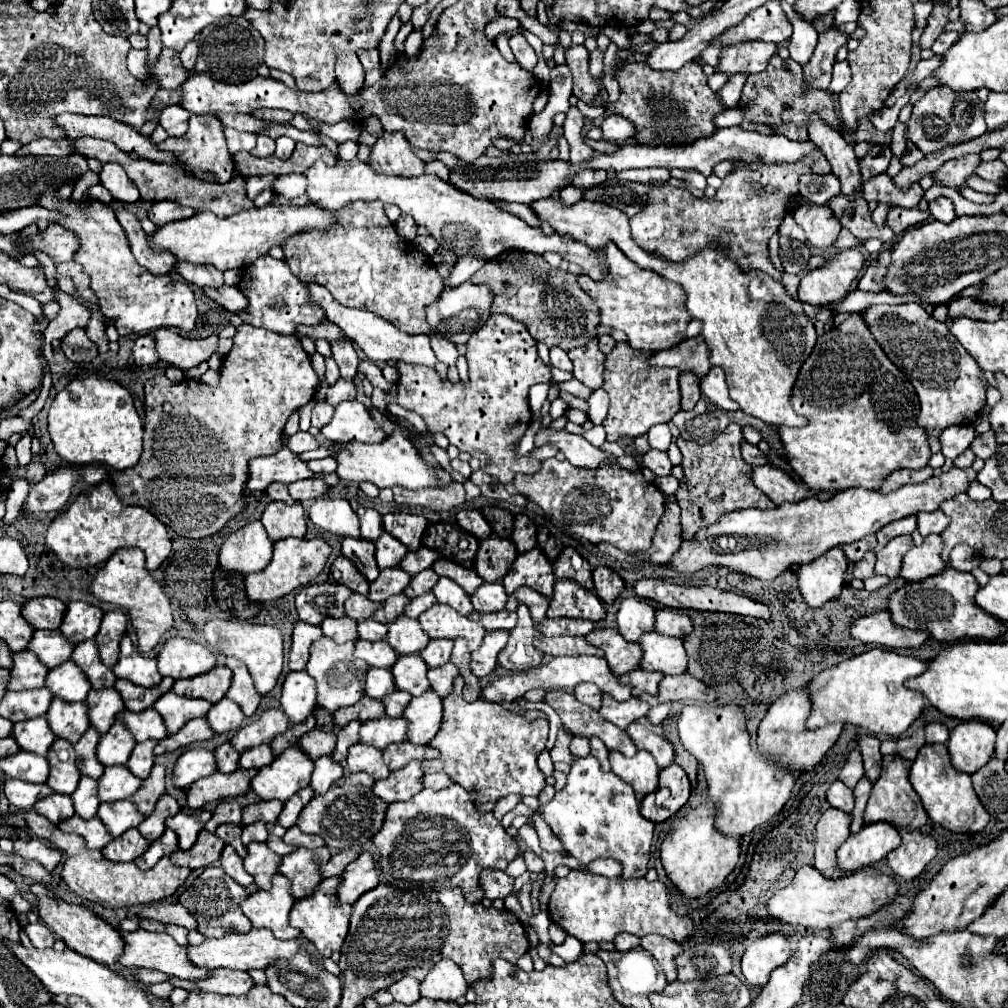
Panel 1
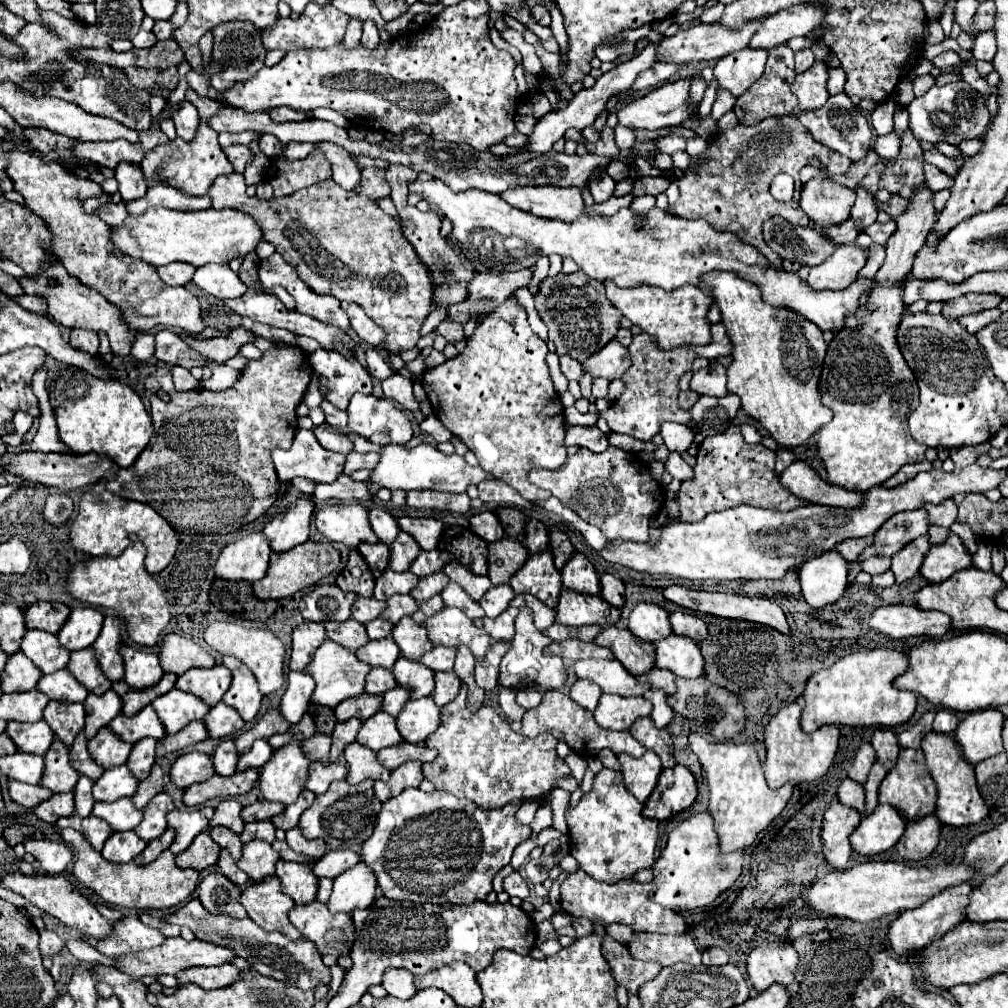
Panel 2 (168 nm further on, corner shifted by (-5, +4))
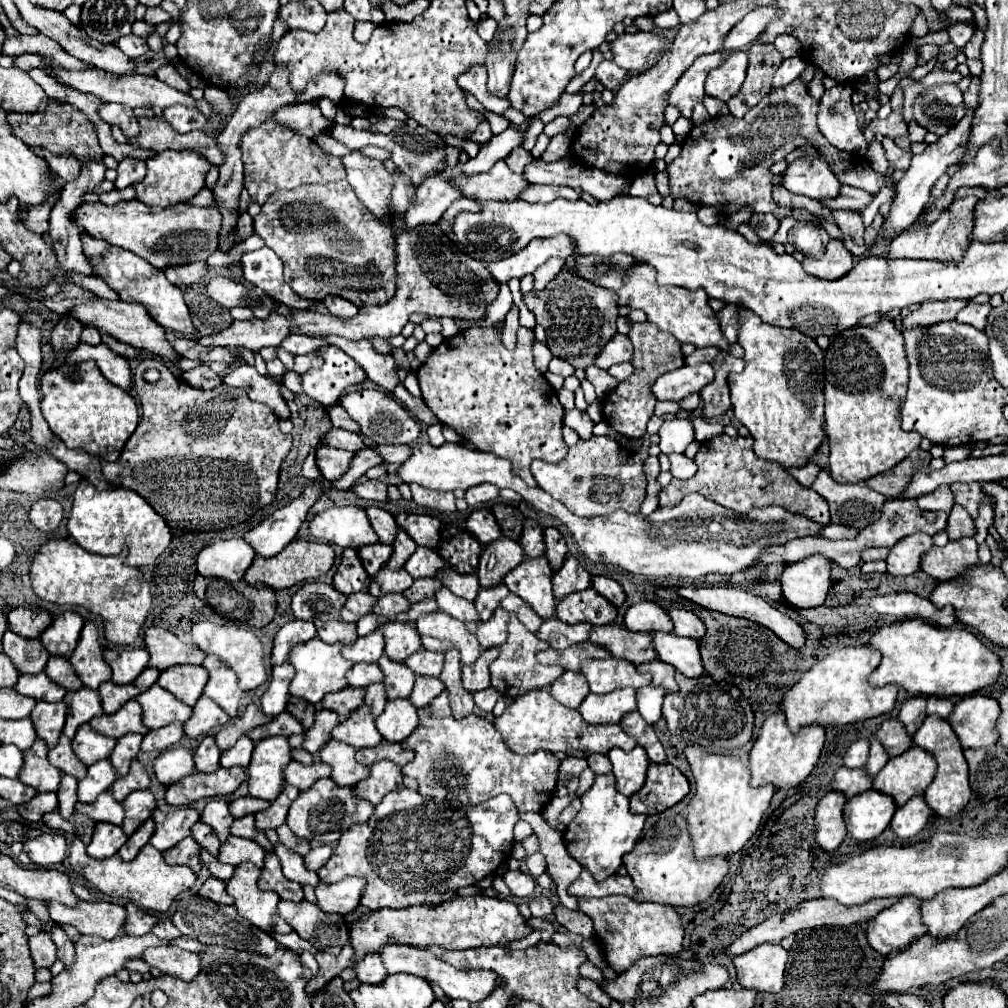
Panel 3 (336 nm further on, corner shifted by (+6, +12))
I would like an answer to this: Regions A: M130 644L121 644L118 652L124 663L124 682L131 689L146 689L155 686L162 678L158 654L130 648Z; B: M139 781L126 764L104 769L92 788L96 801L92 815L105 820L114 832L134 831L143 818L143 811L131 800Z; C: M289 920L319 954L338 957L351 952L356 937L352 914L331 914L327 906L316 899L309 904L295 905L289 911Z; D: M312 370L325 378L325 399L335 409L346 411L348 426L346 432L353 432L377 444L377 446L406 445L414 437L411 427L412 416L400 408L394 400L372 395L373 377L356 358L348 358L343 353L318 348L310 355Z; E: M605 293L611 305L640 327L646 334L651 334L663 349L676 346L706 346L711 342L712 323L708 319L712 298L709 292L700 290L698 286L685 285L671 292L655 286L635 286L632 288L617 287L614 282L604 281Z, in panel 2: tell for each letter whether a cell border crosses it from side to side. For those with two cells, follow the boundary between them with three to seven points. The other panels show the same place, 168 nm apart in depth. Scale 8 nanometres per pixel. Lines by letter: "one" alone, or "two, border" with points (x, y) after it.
A: one
B: two, border (130, 797), (124, 796), (113, 801), (96, 801)
C: one
D: two, border (371, 394), (356, 392), (349, 399), (346, 411)
E: one

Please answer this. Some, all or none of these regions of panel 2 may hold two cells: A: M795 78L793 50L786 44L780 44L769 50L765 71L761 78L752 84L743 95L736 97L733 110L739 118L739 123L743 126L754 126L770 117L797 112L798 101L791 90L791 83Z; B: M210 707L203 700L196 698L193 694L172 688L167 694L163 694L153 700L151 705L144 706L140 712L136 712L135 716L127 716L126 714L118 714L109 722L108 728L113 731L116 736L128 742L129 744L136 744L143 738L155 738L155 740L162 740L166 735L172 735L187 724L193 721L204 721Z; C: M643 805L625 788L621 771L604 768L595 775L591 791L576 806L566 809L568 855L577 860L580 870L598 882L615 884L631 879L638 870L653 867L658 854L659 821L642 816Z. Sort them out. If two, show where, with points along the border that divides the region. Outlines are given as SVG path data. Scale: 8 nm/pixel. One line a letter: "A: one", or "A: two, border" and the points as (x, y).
A: one
B: two, border (149, 705), (162, 723), (166, 734)
C: one

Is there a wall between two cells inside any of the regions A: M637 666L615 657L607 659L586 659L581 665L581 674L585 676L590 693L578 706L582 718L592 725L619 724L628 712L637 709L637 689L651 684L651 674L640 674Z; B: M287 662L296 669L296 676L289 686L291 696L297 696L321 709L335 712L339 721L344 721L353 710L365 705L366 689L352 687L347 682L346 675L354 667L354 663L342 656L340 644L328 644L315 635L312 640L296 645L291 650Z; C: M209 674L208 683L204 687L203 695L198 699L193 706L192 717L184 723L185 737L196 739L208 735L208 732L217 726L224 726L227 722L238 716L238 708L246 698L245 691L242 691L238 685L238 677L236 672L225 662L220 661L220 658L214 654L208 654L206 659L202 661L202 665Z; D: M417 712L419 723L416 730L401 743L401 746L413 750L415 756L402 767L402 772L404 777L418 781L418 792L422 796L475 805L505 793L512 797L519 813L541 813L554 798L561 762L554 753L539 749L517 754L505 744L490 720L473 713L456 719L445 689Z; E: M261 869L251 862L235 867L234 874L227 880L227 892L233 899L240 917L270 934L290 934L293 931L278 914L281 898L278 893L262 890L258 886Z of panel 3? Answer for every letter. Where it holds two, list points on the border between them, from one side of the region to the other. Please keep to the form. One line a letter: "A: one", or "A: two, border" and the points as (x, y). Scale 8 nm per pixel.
A: two, border (636, 689), (624, 686), (605, 693), (590, 693)
B: two, border (349, 685), (337, 691), (326, 693), (321, 698), (319, 706)
C: two, border (203, 695), (207, 695), (215, 701), (233, 718)
D: one
E: one

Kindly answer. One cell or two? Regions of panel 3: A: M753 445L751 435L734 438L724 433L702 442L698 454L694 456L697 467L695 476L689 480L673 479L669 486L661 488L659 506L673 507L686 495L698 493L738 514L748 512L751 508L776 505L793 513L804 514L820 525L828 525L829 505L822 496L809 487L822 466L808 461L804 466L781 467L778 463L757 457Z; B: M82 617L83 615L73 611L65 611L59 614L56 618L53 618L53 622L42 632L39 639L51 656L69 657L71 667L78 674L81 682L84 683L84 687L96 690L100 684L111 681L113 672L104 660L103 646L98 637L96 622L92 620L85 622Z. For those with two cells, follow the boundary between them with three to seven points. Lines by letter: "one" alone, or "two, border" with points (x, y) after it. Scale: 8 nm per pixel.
A: two, border (785, 468), (796, 480), (808, 487)
B: two, border (85, 622), (80, 630), (75, 648), (69, 656)

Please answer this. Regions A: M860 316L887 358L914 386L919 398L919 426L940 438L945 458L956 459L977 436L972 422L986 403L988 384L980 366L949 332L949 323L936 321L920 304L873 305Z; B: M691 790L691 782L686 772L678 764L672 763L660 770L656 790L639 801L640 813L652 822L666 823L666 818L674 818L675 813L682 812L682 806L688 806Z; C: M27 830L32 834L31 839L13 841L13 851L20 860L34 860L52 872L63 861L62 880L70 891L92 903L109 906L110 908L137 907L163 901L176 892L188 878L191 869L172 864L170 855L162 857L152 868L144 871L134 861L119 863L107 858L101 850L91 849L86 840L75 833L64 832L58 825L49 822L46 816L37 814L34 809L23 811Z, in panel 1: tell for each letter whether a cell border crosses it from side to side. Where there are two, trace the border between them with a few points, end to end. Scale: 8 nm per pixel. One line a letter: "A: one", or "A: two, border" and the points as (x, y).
A: two, border (971, 425), (964, 423), (948, 425), (939, 434), (939, 437)
B: one
C: two, border (33, 837), (46, 840), (62, 854), (63, 860)

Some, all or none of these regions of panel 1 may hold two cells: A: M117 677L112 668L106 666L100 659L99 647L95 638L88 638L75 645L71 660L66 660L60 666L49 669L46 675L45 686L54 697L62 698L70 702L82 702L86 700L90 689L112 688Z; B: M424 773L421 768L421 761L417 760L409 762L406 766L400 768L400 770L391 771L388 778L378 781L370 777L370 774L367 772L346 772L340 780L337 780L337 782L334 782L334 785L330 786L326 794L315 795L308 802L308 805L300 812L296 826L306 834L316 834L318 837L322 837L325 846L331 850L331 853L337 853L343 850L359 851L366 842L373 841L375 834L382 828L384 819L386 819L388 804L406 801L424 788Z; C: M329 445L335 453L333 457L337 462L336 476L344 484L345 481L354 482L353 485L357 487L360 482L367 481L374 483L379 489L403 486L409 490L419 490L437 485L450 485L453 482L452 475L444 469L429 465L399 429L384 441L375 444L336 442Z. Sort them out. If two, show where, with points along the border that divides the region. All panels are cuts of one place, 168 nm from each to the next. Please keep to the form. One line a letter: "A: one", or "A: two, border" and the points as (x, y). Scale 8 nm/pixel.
A: two, border (71, 658), (81, 668), (92, 688)
B: two, border (375, 781), (372, 790), (387, 804)
C: one

